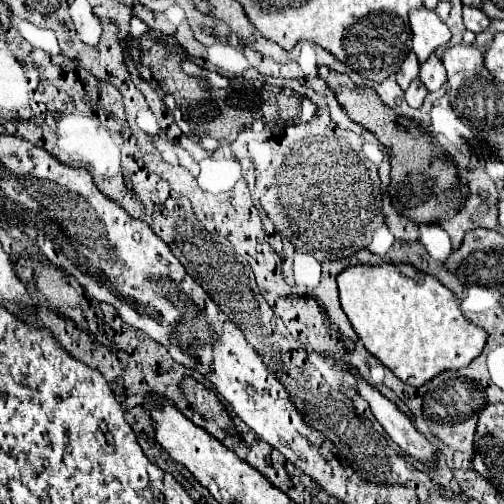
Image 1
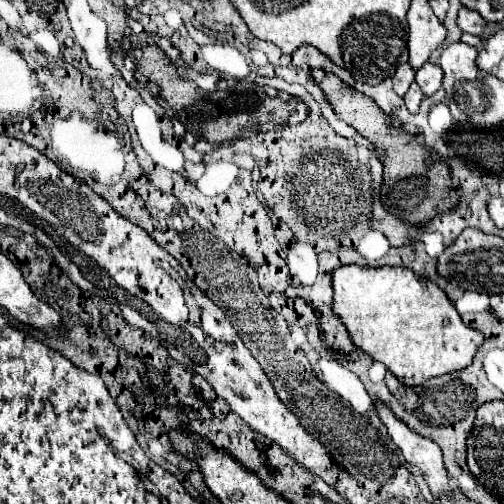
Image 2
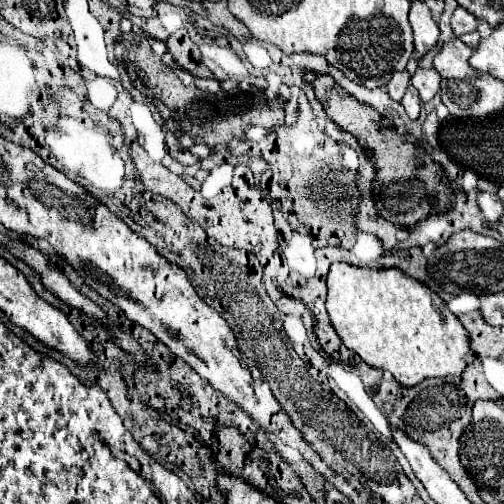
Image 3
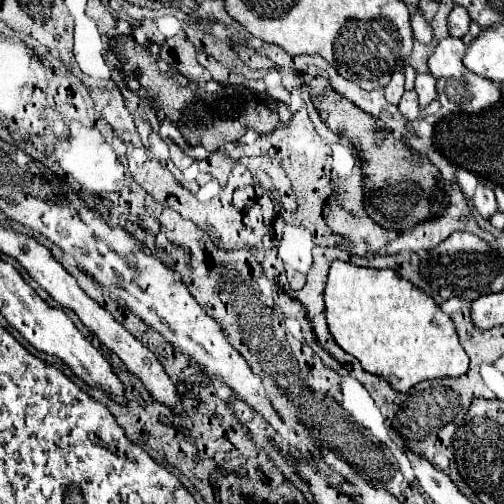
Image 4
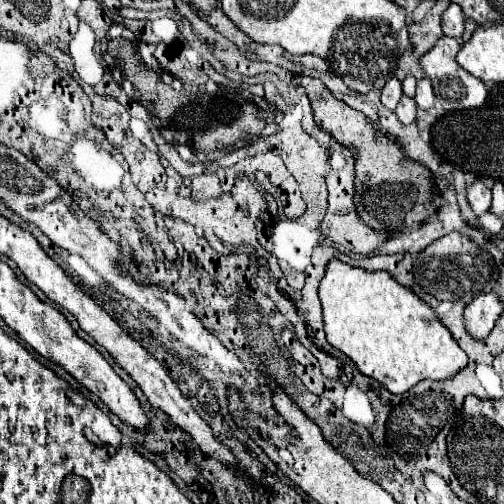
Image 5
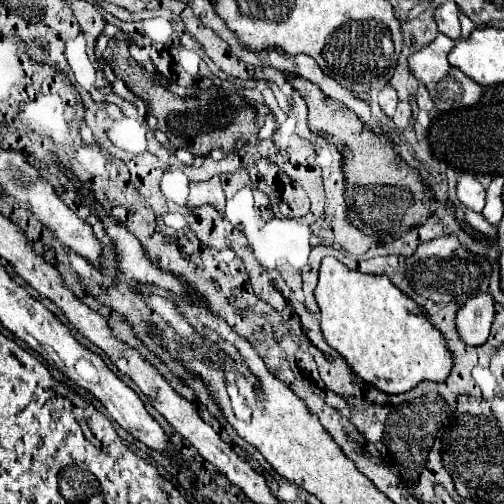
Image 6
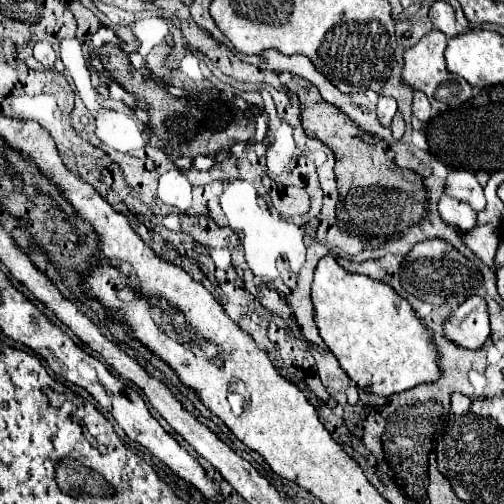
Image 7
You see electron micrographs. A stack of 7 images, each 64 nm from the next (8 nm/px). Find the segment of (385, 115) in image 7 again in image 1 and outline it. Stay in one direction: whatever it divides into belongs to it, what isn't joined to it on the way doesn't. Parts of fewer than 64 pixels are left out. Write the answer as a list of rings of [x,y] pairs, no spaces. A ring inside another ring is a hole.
[[[410,52],[408,58],[402,62],[398,74],[396,74],[398,86],[400,86],[402,90],[406,90],[406,88],[410,86],[410,82],[418,78],[418,70],[420,70],[420,66],[416,66],[416,56],[412,56],[412,52]]]

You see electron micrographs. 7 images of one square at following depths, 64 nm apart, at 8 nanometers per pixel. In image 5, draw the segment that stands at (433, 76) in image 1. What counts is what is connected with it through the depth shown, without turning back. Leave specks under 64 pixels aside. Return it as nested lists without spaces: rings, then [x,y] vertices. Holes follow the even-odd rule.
[[[420,80],[416,86],[416,104],[418,108],[430,110],[434,104],[434,92],[432,92],[432,84],[428,84],[428,80]]]

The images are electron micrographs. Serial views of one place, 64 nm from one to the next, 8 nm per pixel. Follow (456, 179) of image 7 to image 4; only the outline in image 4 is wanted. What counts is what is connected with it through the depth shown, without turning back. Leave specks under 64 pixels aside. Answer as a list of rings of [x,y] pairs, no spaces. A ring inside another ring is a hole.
[[[480,184],[480,186],[476,188],[474,196],[472,196],[472,204],[474,204],[474,208],[480,212],[482,218],[492,216],[492,214],[496,212],[496,198],[494,198],[492,188]]]

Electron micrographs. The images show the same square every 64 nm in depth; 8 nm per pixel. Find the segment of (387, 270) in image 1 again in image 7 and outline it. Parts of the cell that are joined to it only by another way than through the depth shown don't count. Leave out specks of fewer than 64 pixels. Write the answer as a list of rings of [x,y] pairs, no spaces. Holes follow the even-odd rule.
[[[324,256],[316,266],[310,298],[320,338],[358,388],[376,396],[392,396],[440,378],[428,328],[388,284],[350,274],[332,256]]]

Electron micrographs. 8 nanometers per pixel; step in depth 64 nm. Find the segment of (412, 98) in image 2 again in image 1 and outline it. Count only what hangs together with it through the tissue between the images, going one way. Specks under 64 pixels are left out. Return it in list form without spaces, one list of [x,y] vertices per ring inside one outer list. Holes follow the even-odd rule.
[[[414,80],[410,84],[410,88],[406,90],[406,102],[412,106],[412,108],[420,108],[424,98],[426,98],[428,92],[424,92],[424,86],[420,84],[420,80]]]

